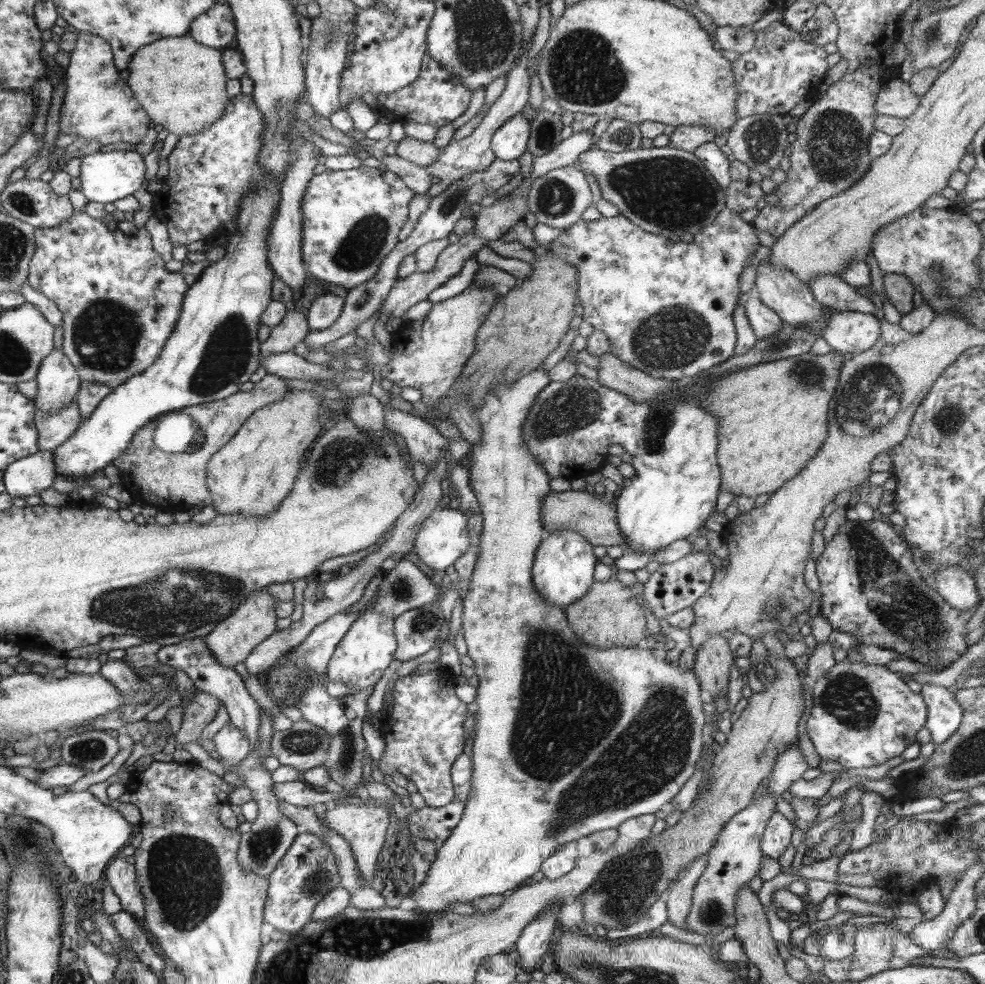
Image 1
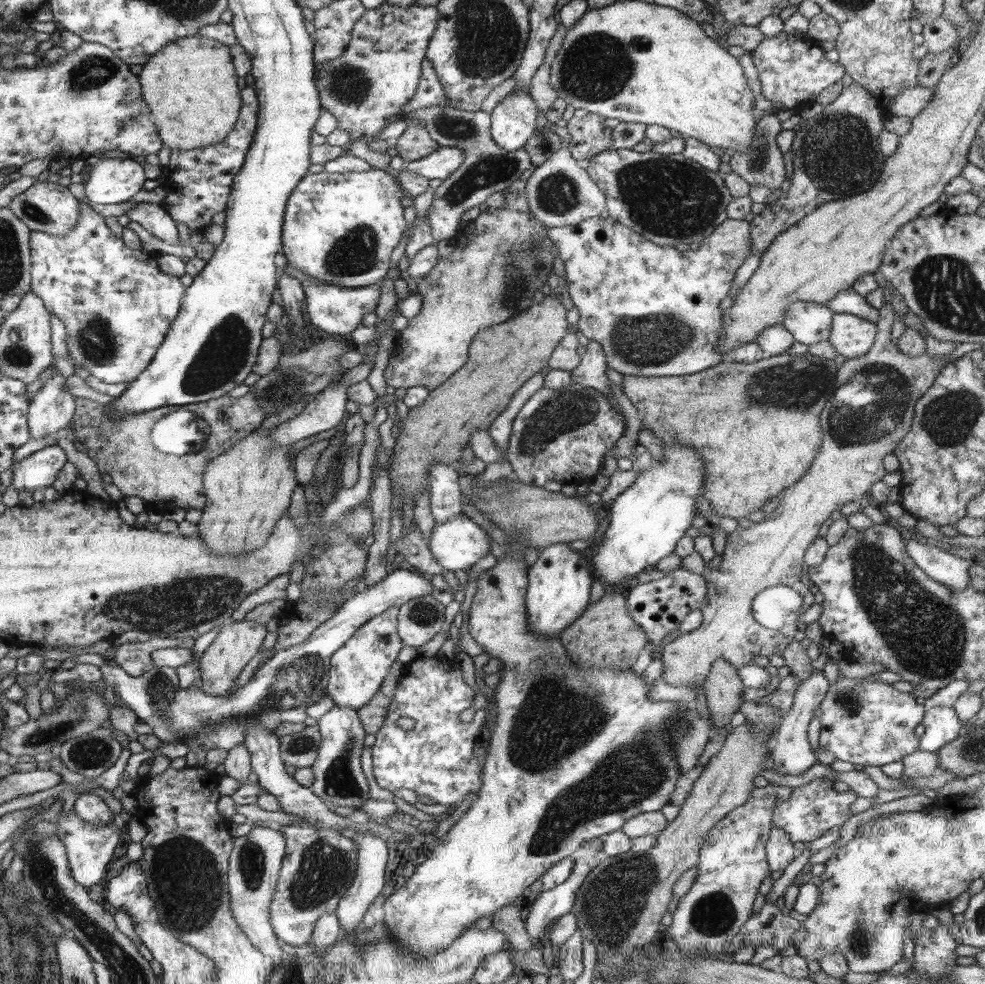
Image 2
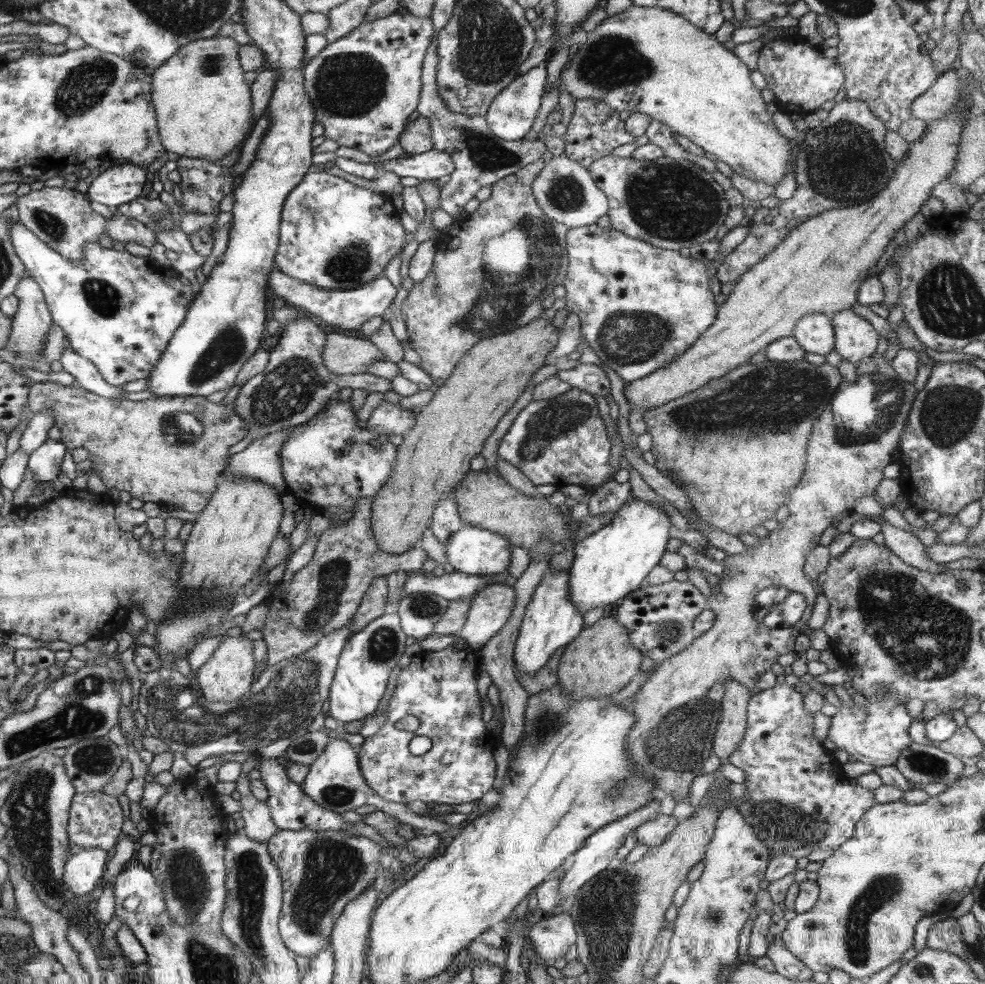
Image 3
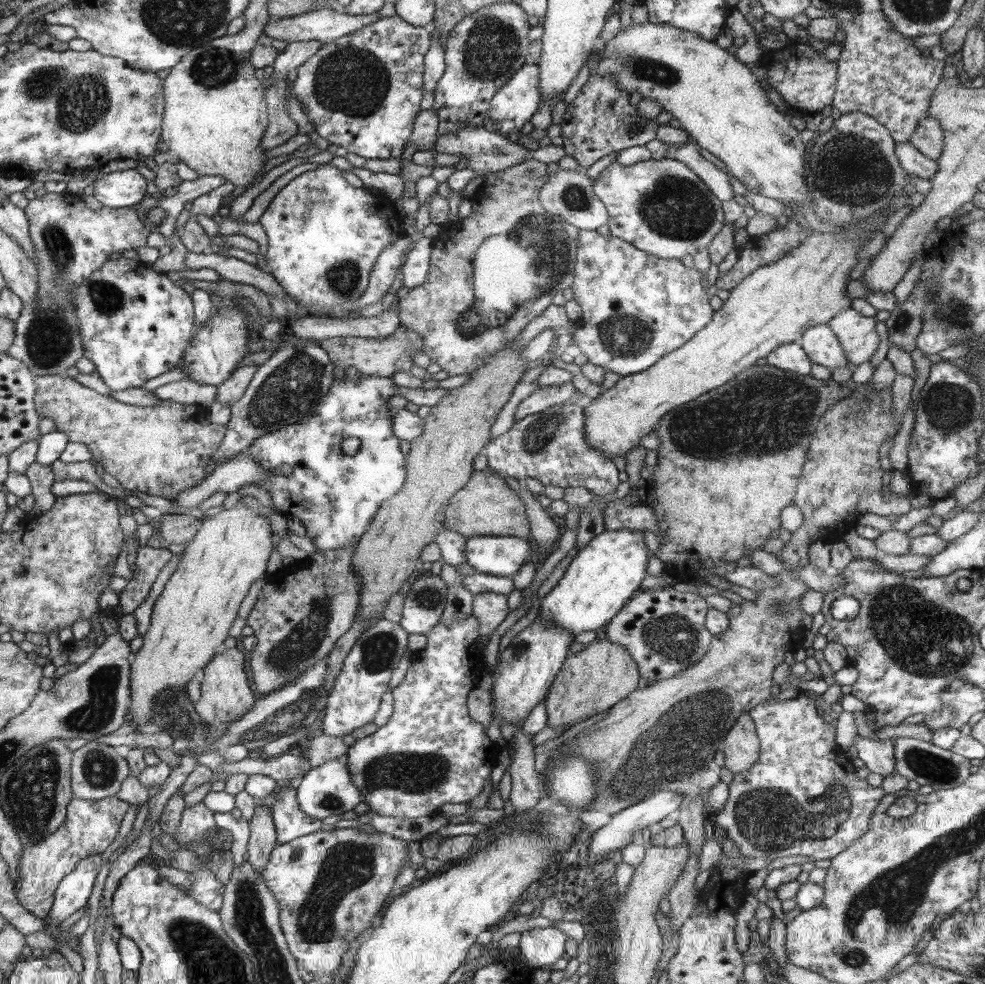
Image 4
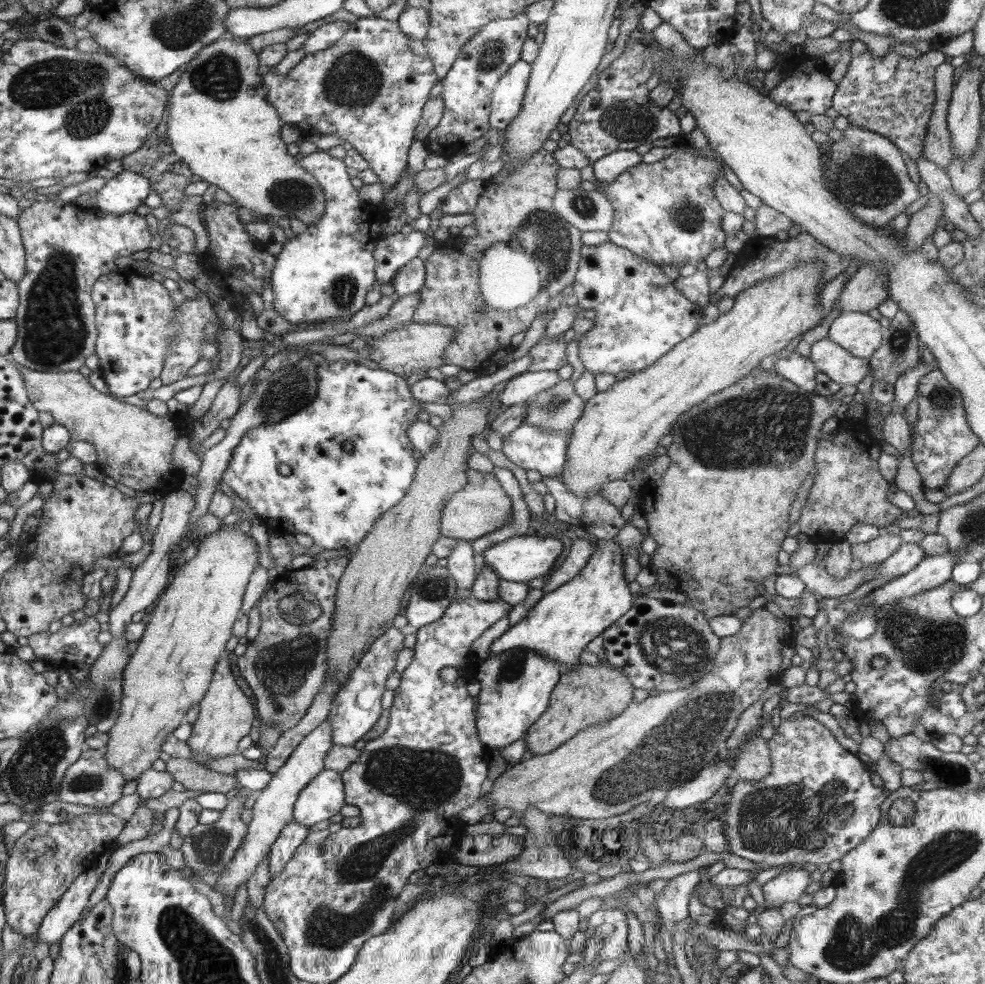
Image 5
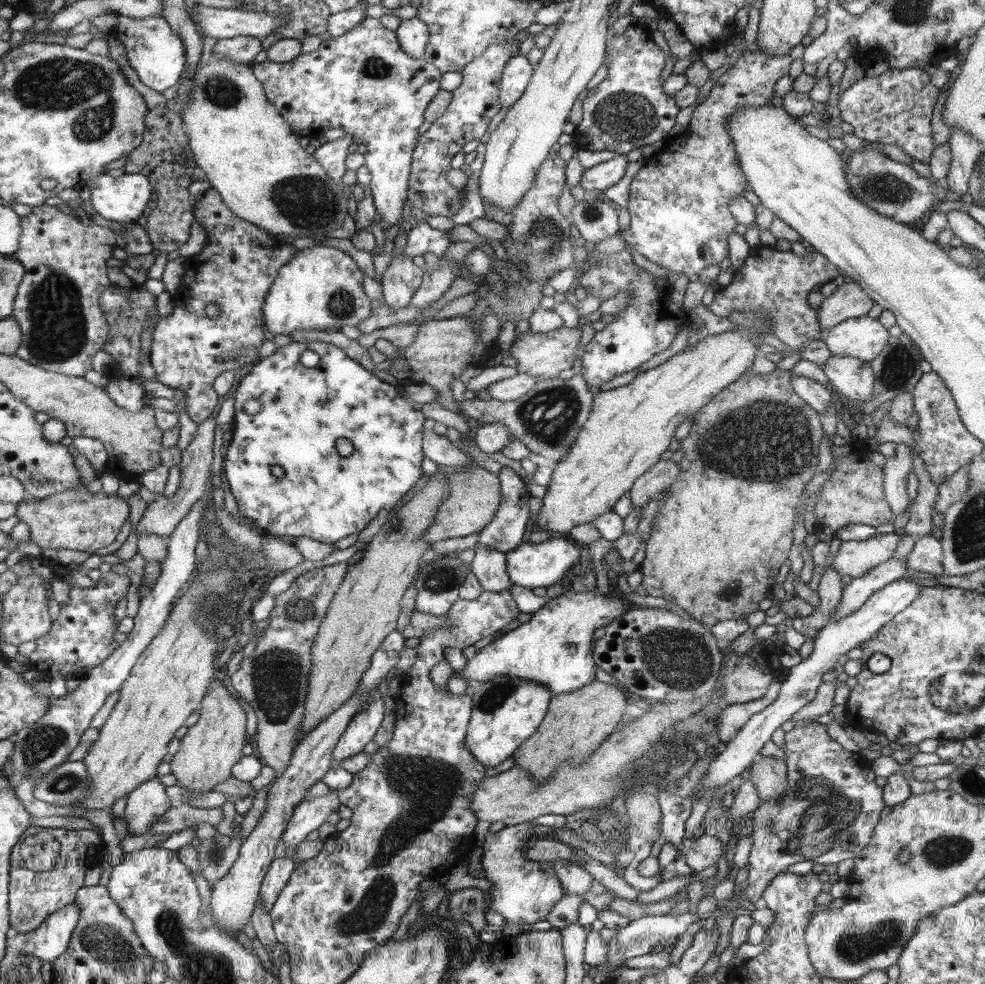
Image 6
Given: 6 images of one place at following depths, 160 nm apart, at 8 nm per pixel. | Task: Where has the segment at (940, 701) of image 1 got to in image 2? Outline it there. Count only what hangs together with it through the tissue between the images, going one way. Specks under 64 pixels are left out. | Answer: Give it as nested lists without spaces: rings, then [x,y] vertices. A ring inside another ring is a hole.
[[[932,707],[925,711],[922,725],[926,732],[919,738],[919,748],[924,752],[937,752],[960,737],[963,721],[954,707]]]

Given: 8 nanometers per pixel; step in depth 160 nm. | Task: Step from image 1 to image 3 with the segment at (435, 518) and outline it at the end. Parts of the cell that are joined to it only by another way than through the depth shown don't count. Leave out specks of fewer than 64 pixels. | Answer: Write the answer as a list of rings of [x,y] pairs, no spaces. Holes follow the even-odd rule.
[[[469,524],[451,534],[444,544],[447,562],[456,571],[471,575],[505,572],[510,564],[511,545],[502,535]]]

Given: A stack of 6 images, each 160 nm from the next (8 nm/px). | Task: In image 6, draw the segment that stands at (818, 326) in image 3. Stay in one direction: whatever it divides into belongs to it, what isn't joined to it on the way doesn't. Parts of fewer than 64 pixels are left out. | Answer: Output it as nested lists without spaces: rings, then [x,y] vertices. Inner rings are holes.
[[[830,356],[822,366],[834,389],[860,405],[873,397],[875,374],[870,362],[850,356]]]

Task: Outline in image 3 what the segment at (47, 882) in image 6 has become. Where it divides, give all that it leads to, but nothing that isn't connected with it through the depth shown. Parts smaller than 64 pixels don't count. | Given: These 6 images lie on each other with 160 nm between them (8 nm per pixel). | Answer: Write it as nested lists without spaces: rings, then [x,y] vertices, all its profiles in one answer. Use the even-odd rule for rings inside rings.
[[[80,792],[74,795],[69,808],[69,821],[67,822],[67,833],[69,836],[69,851],[67,854],[78,854],[85,848],[101,848],[102,850],[114,849],[122,832],[122,807],[118,798],[104,793]]]

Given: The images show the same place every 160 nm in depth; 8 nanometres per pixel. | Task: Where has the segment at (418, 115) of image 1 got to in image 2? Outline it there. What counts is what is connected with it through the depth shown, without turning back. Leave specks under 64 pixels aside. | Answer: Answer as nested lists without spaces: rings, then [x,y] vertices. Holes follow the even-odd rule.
[[[426,59],[422,65],[422,78],[417,94],[406,107],[402,108],[402,113],[412,114],[434,106],[448,107],[450,101],[446,98],[445,85],[441,82],[440,76],[433,69],[433,64]]]

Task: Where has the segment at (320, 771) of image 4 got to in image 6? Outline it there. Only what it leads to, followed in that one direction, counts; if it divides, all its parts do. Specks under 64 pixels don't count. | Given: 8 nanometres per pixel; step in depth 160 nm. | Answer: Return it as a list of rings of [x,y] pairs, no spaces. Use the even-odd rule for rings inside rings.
[[[330,789],[330,793],[324,796],[301,801],[294,809],[280,841],[284,842],[287,850],[296,852],[300,842],[304,842],[310,832],[322,826],[331,812],[338,811],[340,804],[335,789]]]

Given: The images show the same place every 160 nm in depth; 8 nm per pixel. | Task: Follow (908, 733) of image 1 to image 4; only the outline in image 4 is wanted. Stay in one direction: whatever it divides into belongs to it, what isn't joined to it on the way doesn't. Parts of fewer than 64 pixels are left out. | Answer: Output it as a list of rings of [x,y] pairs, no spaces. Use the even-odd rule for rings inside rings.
[[[858,734],[852,746],[856,746],[858,758],[864,761],[865,772],[887,777],[895,771],[894,739],[874,741]]]

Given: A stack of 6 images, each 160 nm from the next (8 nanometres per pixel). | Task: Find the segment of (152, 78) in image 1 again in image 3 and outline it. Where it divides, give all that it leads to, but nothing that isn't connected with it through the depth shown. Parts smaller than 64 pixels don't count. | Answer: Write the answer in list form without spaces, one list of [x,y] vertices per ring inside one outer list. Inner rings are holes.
[[[227,36],[189,42],[155,69],[153,103],[157,106],[158,126],[167,152],[180,157],[216,162],[240,149],[253,122],[253,93],[244,82],[241,45]]]

